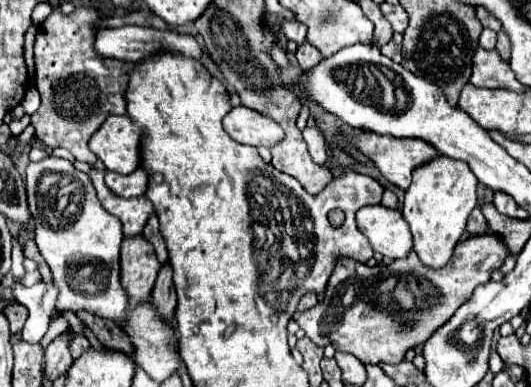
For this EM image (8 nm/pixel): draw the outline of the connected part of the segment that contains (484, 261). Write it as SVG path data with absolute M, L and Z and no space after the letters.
M479 234L459 242L453 250L451 260L439 270L423 266L415 252L411 252L407 258L393 260L391 264L379 264L379 266L367 266L357 260L339 260L327 284L323 302L303 312L297 318L297 324L305 332L305 336L315 344L319 346L333 344L337 352L349 352L355 358L359 358L363 364L379 364L379 362L397 364L403 360L409 348L423 344L427 336L431 336L431 332L435 332L441 324L445 324L447 318L451 318L453 312L461 304L465 304L465 300L471 298L473 290L479 284L489 282L491 274L501 268L501 264L509 254L511 252L499 234Z

